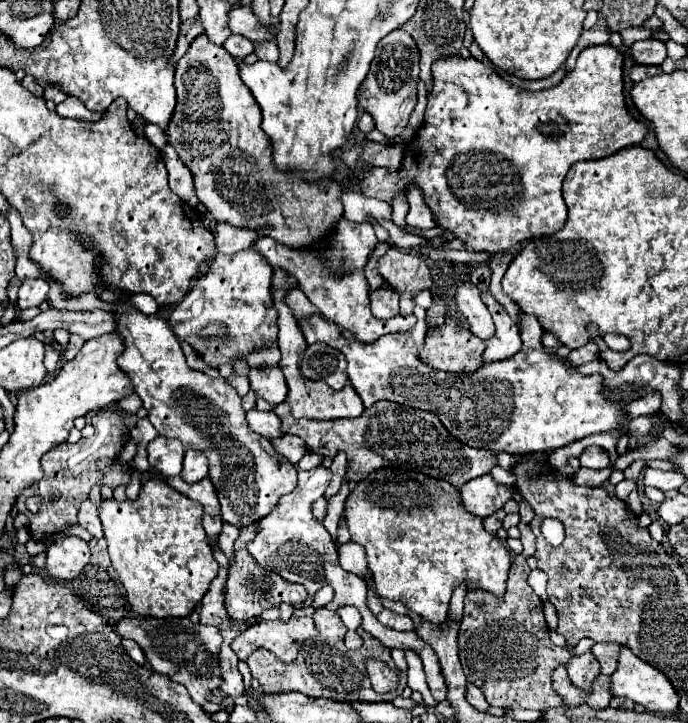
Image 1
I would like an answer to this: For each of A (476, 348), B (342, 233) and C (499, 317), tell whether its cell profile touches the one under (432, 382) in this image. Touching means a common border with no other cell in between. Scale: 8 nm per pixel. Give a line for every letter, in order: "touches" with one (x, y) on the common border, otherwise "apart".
A: touches (437, 366)
B: touches (389, 333)
C: touches (514, 353)

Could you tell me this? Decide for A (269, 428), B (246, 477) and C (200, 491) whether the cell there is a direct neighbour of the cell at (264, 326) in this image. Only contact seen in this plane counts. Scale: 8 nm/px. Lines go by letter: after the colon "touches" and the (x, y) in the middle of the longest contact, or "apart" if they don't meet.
A: apart
B: touches (173, 330)
C: apart

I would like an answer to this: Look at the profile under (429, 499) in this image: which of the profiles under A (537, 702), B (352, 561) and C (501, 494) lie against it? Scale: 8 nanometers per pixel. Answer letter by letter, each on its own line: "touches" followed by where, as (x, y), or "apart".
A: touches (506, 583)
B: touches (365, 556)
C: touches (465, 507)

